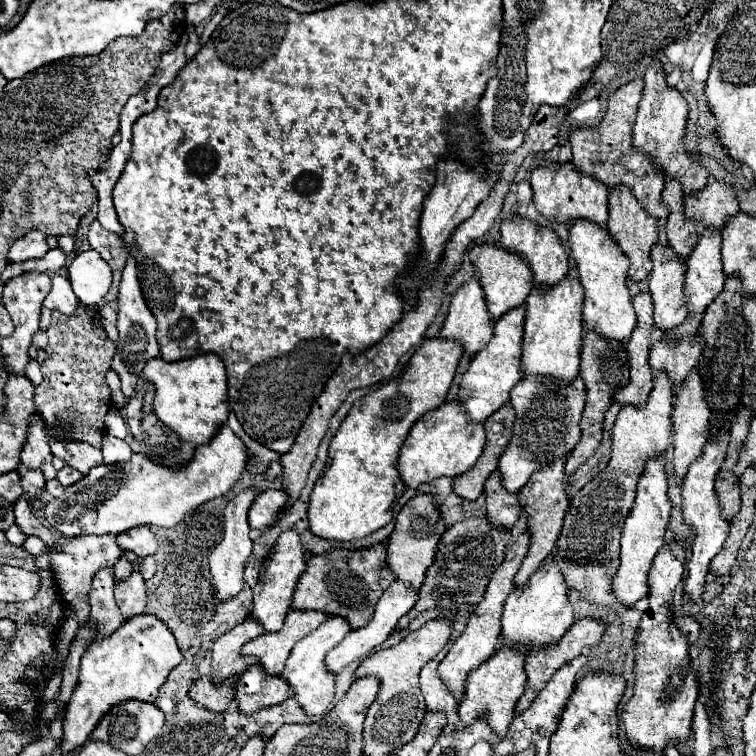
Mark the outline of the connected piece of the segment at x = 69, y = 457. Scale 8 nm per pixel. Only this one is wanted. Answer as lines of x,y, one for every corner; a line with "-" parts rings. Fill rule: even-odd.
35,412
35,420
41,424
41,428
45,430
45,436
51,444
51,452
59,458
63,458
69,466
73,466
75,470
87,474
93,466
103,464
103,456
101,450
95,450
89,444
83,444
81,440
55,440
55,436
51,436
47,432
47,424
43,424
43,416
39,416
39,412

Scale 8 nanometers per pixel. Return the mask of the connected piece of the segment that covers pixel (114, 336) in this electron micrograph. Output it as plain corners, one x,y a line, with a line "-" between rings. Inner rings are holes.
105,306
101,310
101,320
103,320
103,328
107,332
107,336
117,344
119,340
119,330
117,330
117,312
111,306

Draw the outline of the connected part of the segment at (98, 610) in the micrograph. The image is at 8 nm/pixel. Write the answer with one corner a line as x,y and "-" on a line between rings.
101,568
91,584
93,586
89,592
89,604
91,604
89,618
99,624
97,636
101,634
107,636
109,632
115,632
123,622
113,598
113,568

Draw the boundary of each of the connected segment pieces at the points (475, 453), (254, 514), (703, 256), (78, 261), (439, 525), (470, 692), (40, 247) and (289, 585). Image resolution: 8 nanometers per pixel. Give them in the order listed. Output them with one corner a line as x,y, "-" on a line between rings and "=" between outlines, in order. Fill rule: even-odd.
445,402
439,408
427,412
411,428
407,440
399,450
397,470
407,488
419,488
421,484
431,484
441,476
461,476
471,466
475,466
485,446
485,430
481,424
471,424
457,402
=
265,490
261,492
249,508
249,526
253,530
265,530
277,522
277,516
285,510
289,502
287,492
283,490
=
703,230
697,246
687,258
685,304
689,314
703,314
725,284
721,270
721,234
=
95,250
81,252
69,266
69,280
73,292
85,306
103,308
105,296
113,282
111,266
=
417,494
415,498
411,498
397,514
395,528
391,536
387,538
387,550
389,550
387,566
393,572
393,576
403,580
407,588
419,590
427,568
433,564
433,556
435,556
435,550
443,532
445,532
445,524
433,504
433,498
429,494
=
503,648
497,650
481,668
473,670
465,682
465,696
459,704
459,718
463,724
473,724
477,720
487,720
491,730
499,740
503,740
513,716
515,716
515,704
519,696
525,690
525,652
523,650
513,650
513,648
=
29,232
15,240
15,244
9,248
9,262
25,262
31,258
39,258
47,252
47,242
41,232
=
285,530
273,548
273,554
267,558
265,566
261,568
259,582
253,588
253,608
251,616
265,628
265,632
277,632
283,628
283,620
291,606
291,596
295,590
295,584
299,576
305,570
305,548
299,540
299,534
295,530

